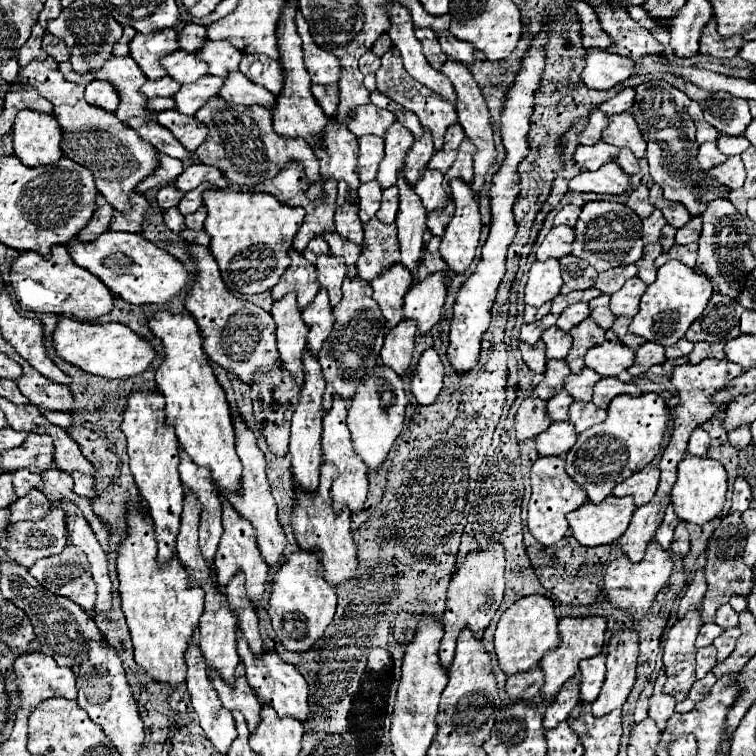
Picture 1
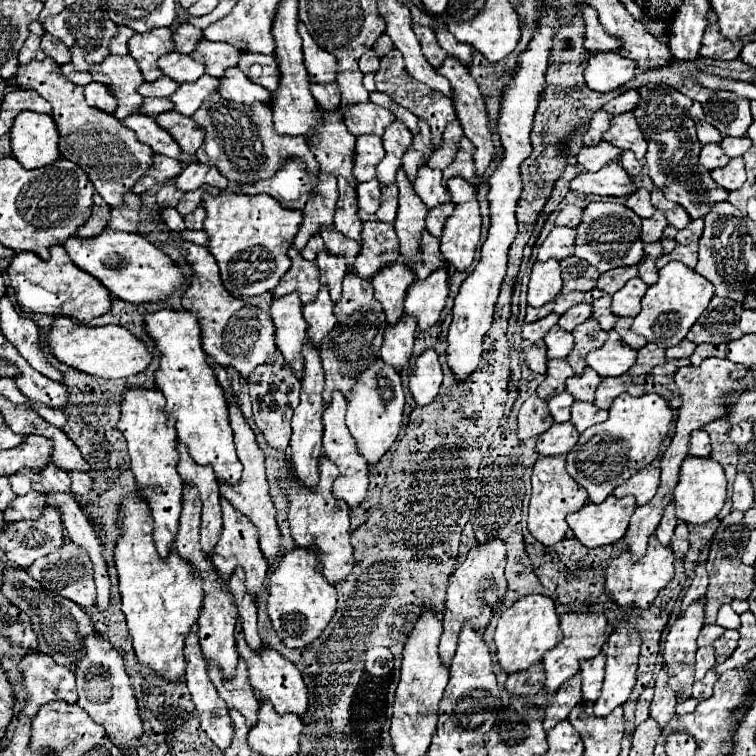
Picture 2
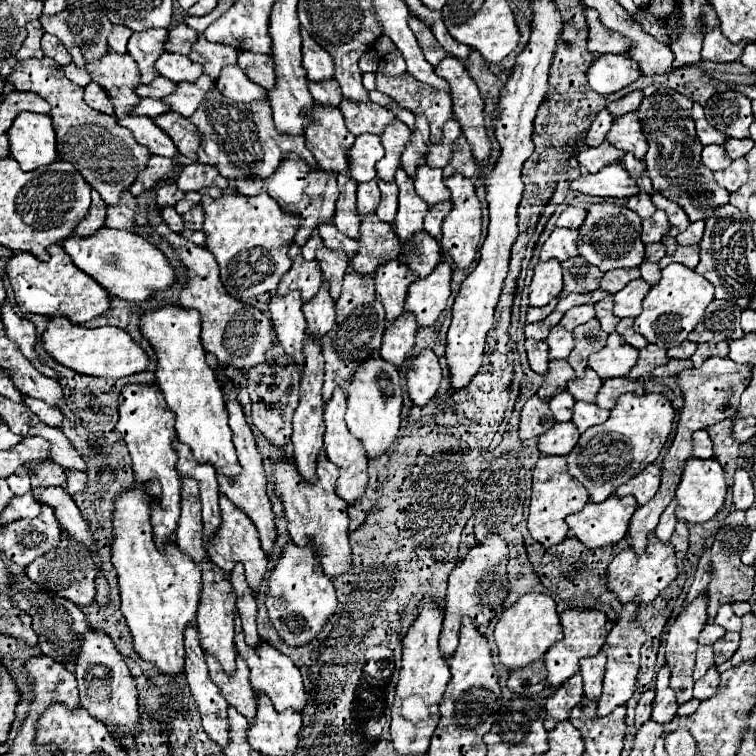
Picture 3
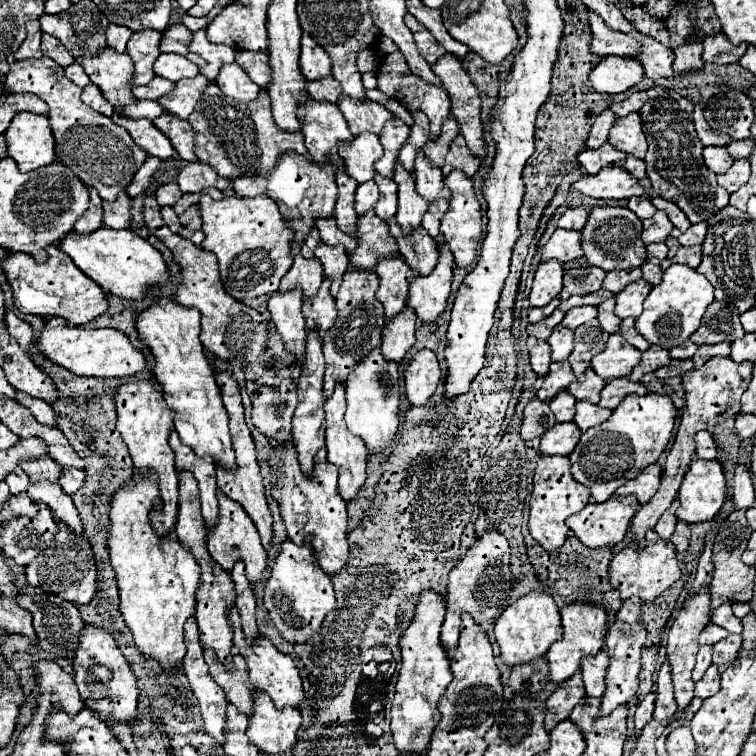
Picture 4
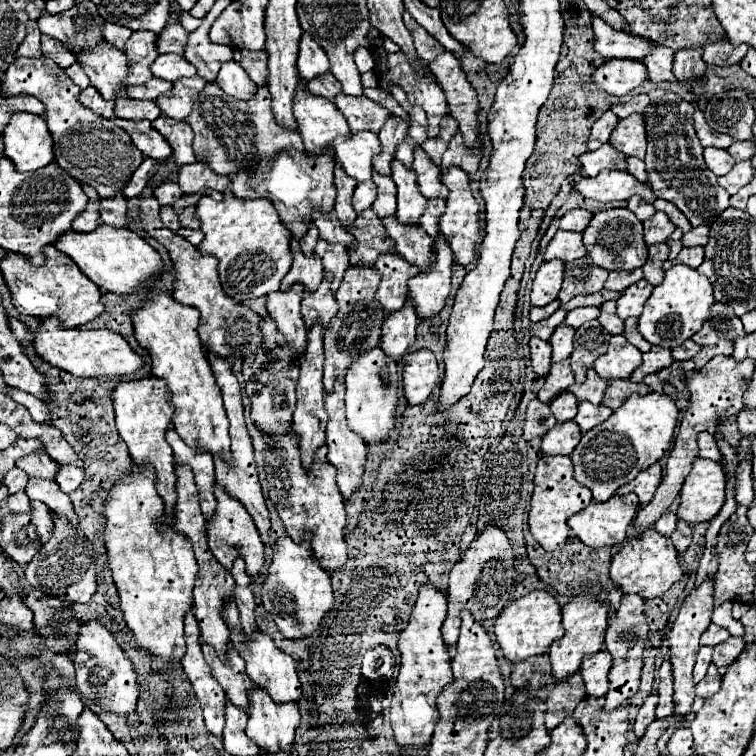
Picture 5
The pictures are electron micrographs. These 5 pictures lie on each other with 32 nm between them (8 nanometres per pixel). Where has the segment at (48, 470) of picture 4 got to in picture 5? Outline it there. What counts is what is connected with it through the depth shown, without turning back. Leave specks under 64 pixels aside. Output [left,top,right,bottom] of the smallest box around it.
[16,452,60,480]

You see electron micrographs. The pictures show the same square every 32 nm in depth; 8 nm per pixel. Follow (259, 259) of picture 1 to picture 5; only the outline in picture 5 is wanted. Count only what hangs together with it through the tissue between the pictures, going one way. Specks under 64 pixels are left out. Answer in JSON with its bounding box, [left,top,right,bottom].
[196,196,292,302]

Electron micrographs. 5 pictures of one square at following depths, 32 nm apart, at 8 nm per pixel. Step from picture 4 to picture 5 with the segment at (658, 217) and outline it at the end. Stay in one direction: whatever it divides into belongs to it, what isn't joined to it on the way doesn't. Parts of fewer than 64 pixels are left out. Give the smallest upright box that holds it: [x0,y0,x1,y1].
[644,212,676,246]

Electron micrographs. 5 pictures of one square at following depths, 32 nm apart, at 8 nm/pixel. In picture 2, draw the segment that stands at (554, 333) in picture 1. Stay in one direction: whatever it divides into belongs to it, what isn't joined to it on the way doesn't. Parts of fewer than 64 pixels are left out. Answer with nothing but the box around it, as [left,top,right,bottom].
[544,326,574,358]

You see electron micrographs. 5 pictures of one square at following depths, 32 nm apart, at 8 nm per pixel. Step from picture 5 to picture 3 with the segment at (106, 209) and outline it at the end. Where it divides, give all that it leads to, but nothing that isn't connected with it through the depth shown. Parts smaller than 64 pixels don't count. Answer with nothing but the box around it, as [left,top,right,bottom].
[106,192,136,232]

